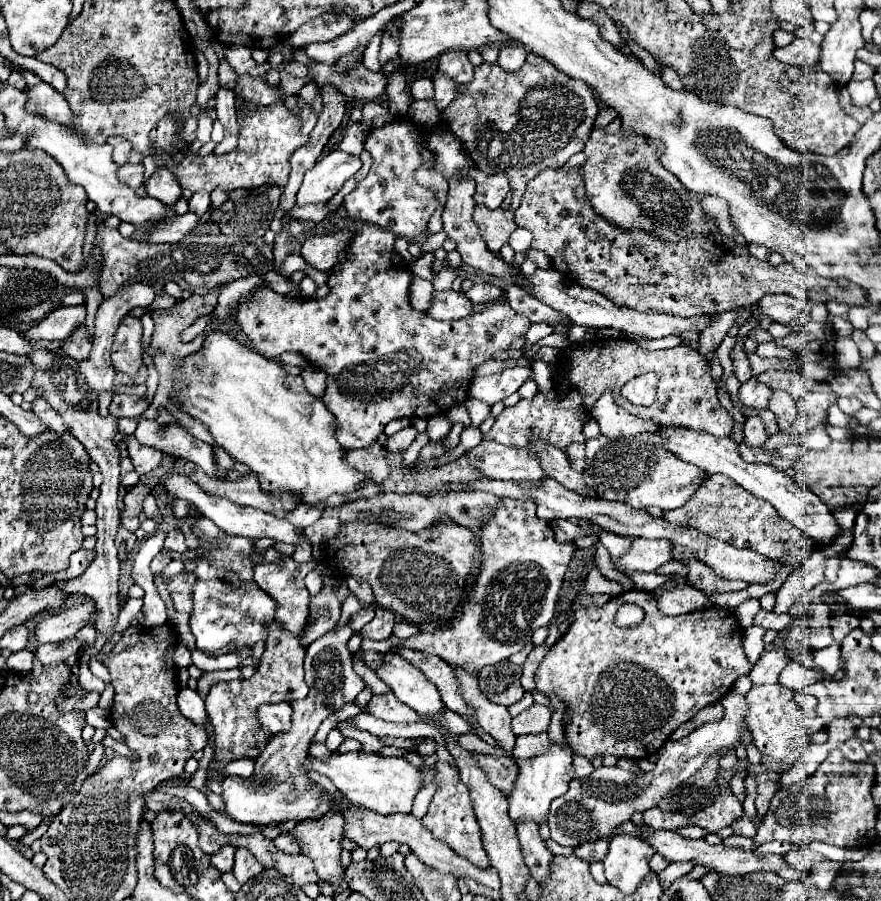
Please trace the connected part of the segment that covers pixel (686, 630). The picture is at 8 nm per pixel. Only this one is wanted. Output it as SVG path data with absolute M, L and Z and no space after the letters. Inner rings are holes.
M631 589L631 591L625 591L617 597L613 597L611 601L607 601L603 607L599 609L577 609L575 611L575 621L571 623L571 627L567 629L567 633L561 635L561 639L547 651L545 659L541 661L537 673L535 673L535 683L537 683L537 689L543 693L543 695L555 695L557 699L561 699L565 703L565 709L569 711L571 715L571 721L565 723L565 739L567 739L567 745L573 749L573 753L577 755L583 755L587 759L593 759L595 755L617 755L617 757L629 757L629 759L643 759L643 757L649 757L653 753L657 753L663 743L669 739L669 735L681 725L681 723L687 723L689 719L695 717L695 713L711 703L717 703L721 701L721 697L725 693L731 691L733 683L741 677L741 675L747 675L749 669L753 667L751 661L747 659L745 651L743 651L743 629L737 621L737 617L729 611L729 609L721 609L721 607L709 607L709 609L703 609L703 611L695 611L695 613L687 613L687 615L679 615L679 617L667 617L663 615L659 609L657 609L657 599L655 595L651 595L649 591L637 591L637 589ZM625 603L635 603L639 605L643 611L645 611L645 617L639 625L633 625L633 627L619 627L615 625L615 613L621 605Z

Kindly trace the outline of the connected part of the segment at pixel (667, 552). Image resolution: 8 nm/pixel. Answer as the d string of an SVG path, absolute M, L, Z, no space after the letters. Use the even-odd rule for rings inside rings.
M633 539L631 549L619 561L613 561L613 567L629 569L629 571L655 571L669 561L671 561L671 543L669 541L665 541L665 539Z

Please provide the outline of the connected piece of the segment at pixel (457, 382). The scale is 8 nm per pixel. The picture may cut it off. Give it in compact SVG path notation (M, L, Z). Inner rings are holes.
M363 223L349 241L347 261L337 263L327 279L329 293L321 299L307 299L297 305L297 299L287 299L261 285L245 305L235 313L239 329L267 359L277 359L281 353L291 351L303 355L309 365L327 373L327 391L323 403L337 417L337 441L345 449L359 449L371 445L383 427L393 419L421 417L429 419L447 413L453 405L467 401L467 391L475 367L491 361L495 353L507 351L517 337L525 337L529 319L515 313L509 305L493 303L483 311L471 313L459 321L437 321L427 317L409 301L409 287L413 273L409 263L393 247L395 235L379 225Z

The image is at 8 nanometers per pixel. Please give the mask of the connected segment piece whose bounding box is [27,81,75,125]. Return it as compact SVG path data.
M39 83L35 87L27 89L29 97L33 97L33 105L45 113L45 117L51 117L53 121L61 121L63 125L75 125L75 113L69 109L69 103L61 93L55 91L47 83Z

